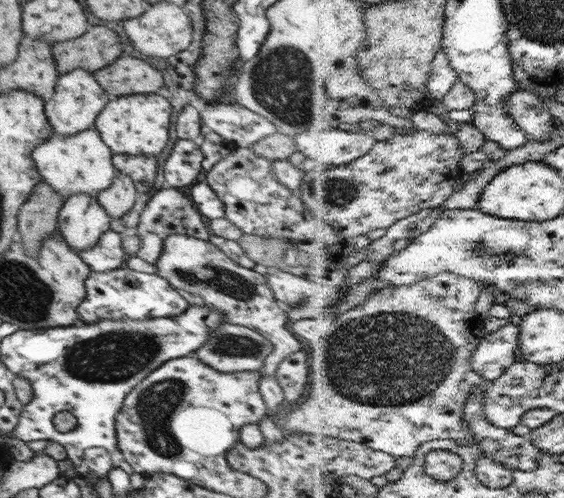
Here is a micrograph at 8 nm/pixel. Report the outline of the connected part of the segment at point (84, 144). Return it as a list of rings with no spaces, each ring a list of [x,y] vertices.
[[[94,127],[71,136],[53,134],[47,142],[37,146],[32,152],[33,160],[45,184],[49,184],[63,201],[75,194],[97,197],[101,190],[109,188],[117,170],[113,166],[111,148],[101,140]]]

